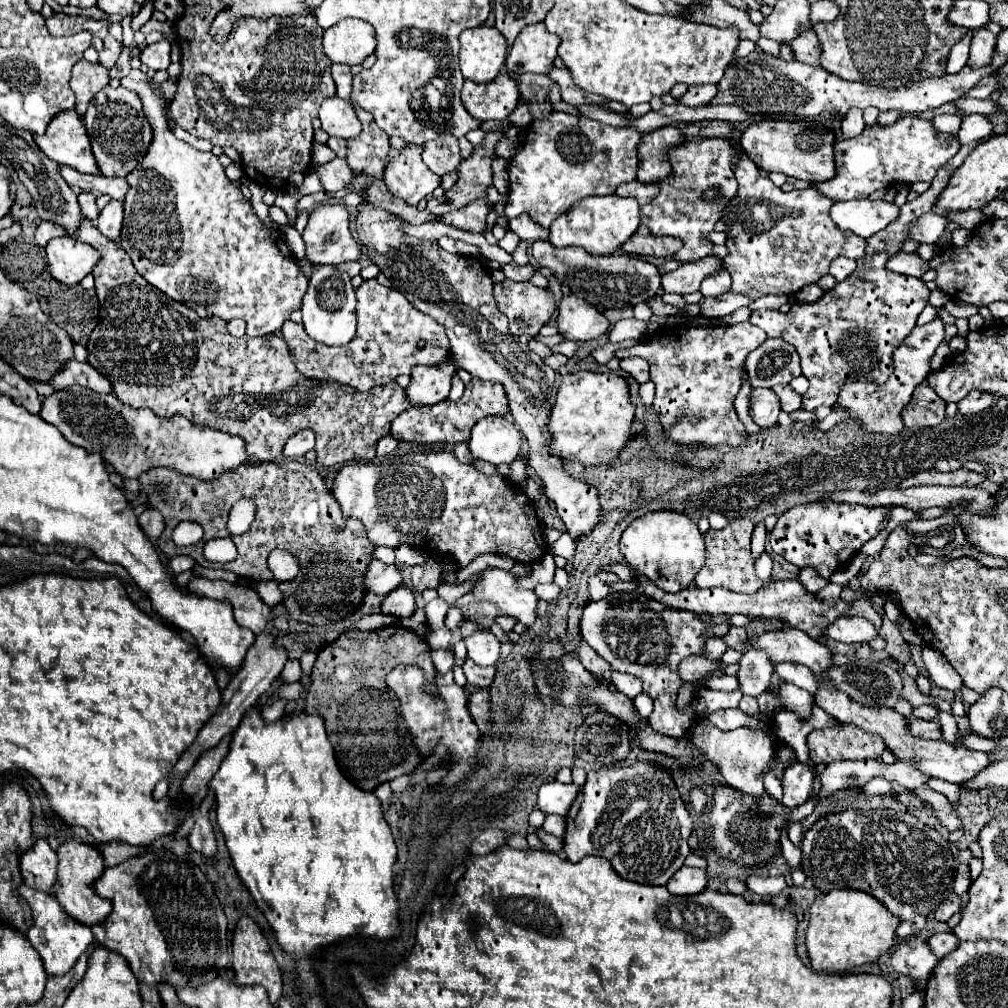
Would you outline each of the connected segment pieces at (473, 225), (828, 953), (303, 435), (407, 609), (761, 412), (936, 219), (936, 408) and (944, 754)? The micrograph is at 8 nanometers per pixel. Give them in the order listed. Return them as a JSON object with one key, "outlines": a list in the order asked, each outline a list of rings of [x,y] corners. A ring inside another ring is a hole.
{"outlines":[[[[475,200],[475,202],[467,204],[461,210],[443,214],[441,218],[443,218],[445,224],[451,224],[455,228],[469,230],[469,232],[483,232],[485,230],[487,206],[489,206],[489,200]]],[[[841,888],[815,898],[807,926],[807,952],[817,972],[847,972],[855,966],[877,962],[895,946],[899,916],[893,916],[877,898],[861,890]]],[[[301,430],[289,438],[289,442],[283,448],[283,454],[287,458],[305,456],[309,450],[313,450],[313,446],[315,446],[315,434],[311,430]]],[[[401,584],[401,588],[395,588],[393,592],[389,592],[389,596],[383,598],[381,604],[381,612],[395,616],[395,618],[407,618],[415,612],[415,598],[413,592]]],[[[753,388],[751,392],[751,408],[749,414],[753,422],[761,428],[771,428],[777,426],[777,416],[781,412],[779,398],[773,390],[769,388]]],[[[927,212],[917,222],[911,224],[911,228],[909,228],[911,240],[919,240],[919,242],[925,242],[925,244],[935,244],[943,236],[943,232],[947,230],[947,224],[949,224],[949,220],[943,214]]],[[[925,382],[917,386],[913,394],[913,402],[903,412],[905,424],[911,428],[919,426],[937,426],[945,420],[945,406],[947,402],[941,400]]],[[[821,684],[819,692],[815,694],[815,704],[821,706],[831,716],[835,716],[839,722],[855,724],[855,726],[863,728],[865,732],[873,732],[873,734],[881,736],[887,750],[891,750],[897,760],[913,762],[925,776],[961,784],[961,782],[971,780],[973,776],[977,776],[981,770],[985,770],[989,766],[989,758],[985,752],[975,752],[975,750],[967,750],[961,746],[953,746],[953,744],[947,744],[945,740],[933,740],[933,742],[931,740],[913,740],[913,736],[909,736],[907,716],[903,716],[895,710],[889,710],[889,708],[873,708],[873,706],[857,704],[857,702],[849,700],[849,696],[845,696],[843,692],[839,692],[831,686]]]]}

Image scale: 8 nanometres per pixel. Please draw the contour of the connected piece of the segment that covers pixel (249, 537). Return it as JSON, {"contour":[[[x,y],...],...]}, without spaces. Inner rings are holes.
{"contour":[[[249,462],[249,464],[241,464],[241,468],[233,468],[229,472],[223,472],[221,478],[217,478],[217,480],[197,480],[193,476],[181,476],[181,472],[173,472],[173,468],[151,468],[149,472],[143,472],[139,476],[139,482],[143,486],[143,492],[149,494],[151,508],[159,510],[165,516],[165,530],[159,536],[157,546],[167,556],[173,558],[177,554],[187,554],[199,566],[231,570],[237,576],[259,582],[259,580],[273,580],[273,572],[269,572],[269,566],[267,566],[269,552],[275,550],[275,548],[285,548],[291,554],[295,554],[301,562],[301,570],[299,570],[297,578],[287,580],[287,582],[279,582],[279,588],[285,594],[283,604],[287,606],[293,620],[305,622],[305,624],[311,624],[311,626],[323,626],[323,624],[329,624],[329,622],[343,620],[349,612],[353,612],[361,604],[361,598],[365,594],[363,578],[365,578],[367,564],[373,558],[373,544],[367,540],[365,528],[359,520],[341,516],[341,508],[339,508],[337,500],[333,498],[331,490],[325,486],[321,474],[313,466],[307,466],[307,464],[301,464],[301,462],[283,462],[283,464],[275,464],[275,462],[253,464],[253,462]],[[241,498],[249,498],[251,502],[255,502],[257,512],[255,512],[255,520],[249,526],[249,530],[235,536],[227,530],[227,518],[229,518],[233,504]],[[181,520],[199,522],[205,530],[203,540],[197,542],[195,546],[187,546],[187,548],[173,546],[171,544],[171,532]],[[211,538],[231,538],[237,546],[237,552],[239,552],[237,558],[233,562],[227,562],[227,564],[211,564],[209,560],[205,560],[203,558],[203,546]]]}

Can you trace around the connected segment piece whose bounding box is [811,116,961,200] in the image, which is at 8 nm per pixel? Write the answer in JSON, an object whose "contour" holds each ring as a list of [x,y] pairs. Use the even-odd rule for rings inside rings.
{"contour":[[[903,116],[901,120],[897,120],[895,124],[889,124],[889,126],[881,126],[881,124],[867,124],[865,128],[863,128],[863,132],[859,134],[859,136],[853,136],[853,138],[845,138],[841,132],[837,132],[837,138],[835,138],[835,162],[837,162],[837,174],[831,178],[831,180],[827,180],[827,182],[821,182],[821,184],[811,184],[811,186],[815,186],[821,194],[825,194],[825,196],[829,196],[829,198],[835,198],[835,200],[855,200],[855,198],[867,198],[871,192],[875,192],[875,190],[881,190],[881,188],[891,188],[891,186],[897,186],[897,184],[915,184],[915,182],[921,182],[921,180],[925,180],[925,182],[931,182],[933,178],[935,178],[935,174],[937,174],[937,170],[941,168],[941,166],[945,166],[955,154],[957,154],[957,150],[961,148],[961,144],[957,142],[957,138],[953,136],[953,134],[943,134],[943,132],[937,132],[935,128],[933,128],[933,122],[931,120],[923,120],[923,118],[917,118],[917,116]]]}

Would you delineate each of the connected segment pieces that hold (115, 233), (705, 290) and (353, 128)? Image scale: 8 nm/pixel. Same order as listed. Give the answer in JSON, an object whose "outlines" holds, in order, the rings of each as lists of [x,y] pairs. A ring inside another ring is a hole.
{"outlines":[[[[111,200],[95,220],[97,228],[113,242],[119,242],[121,236],[121,226],[123,226],[123,202]]],[[[719,272],[715,276],[709,276],[703,280],[701,284],[701,294],[703,296],[721,296],[725,292],[729,292],[731,288],[731,276],[729,272]]],[[[329,98],[321,104],[319,120],[323,124],[323,130],[329,136],[351,140],[361,134],[361,122],[355,116],[355,110],[347,100],[341,98]]]]}

